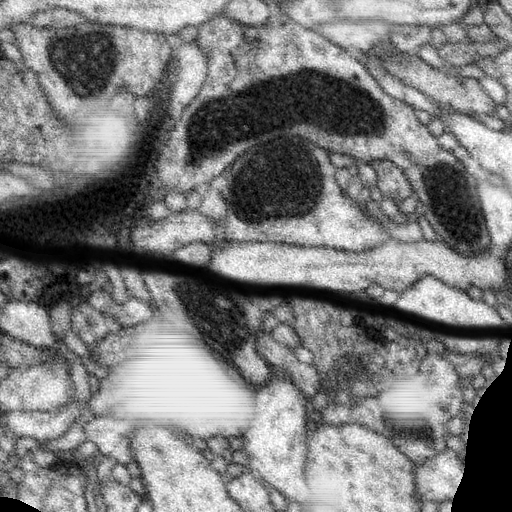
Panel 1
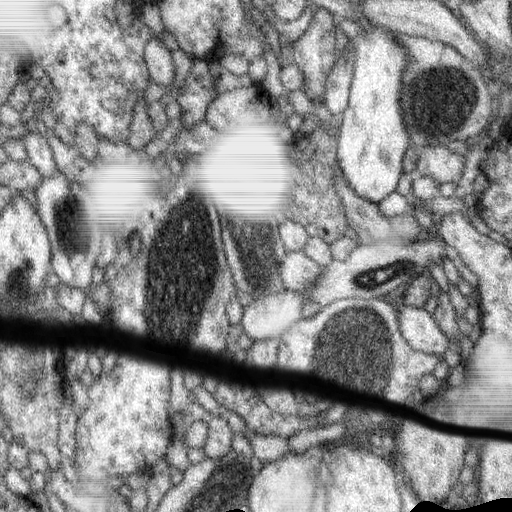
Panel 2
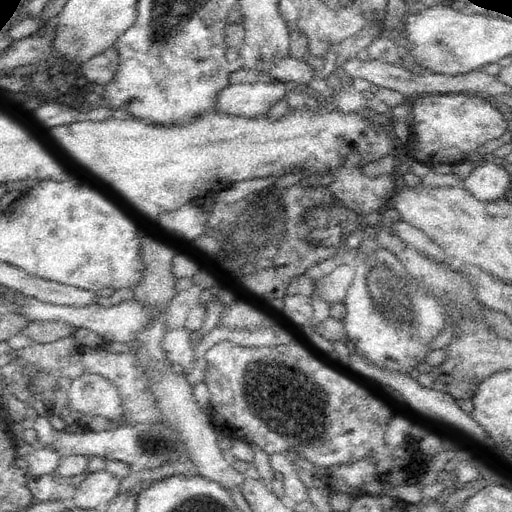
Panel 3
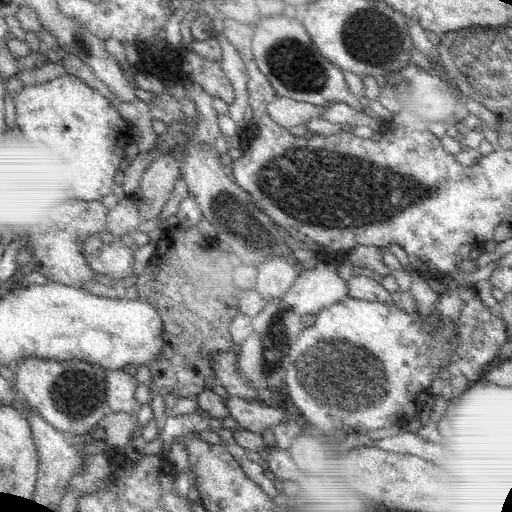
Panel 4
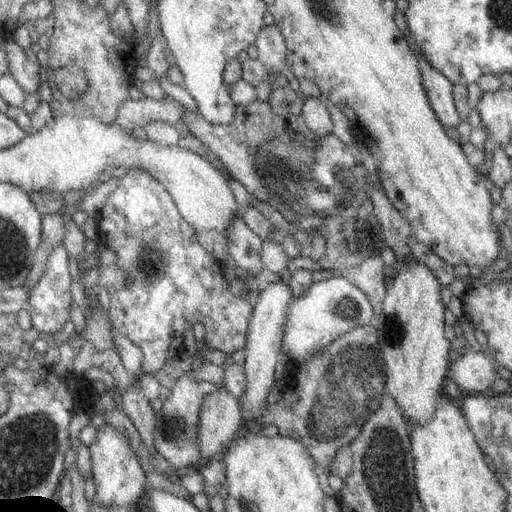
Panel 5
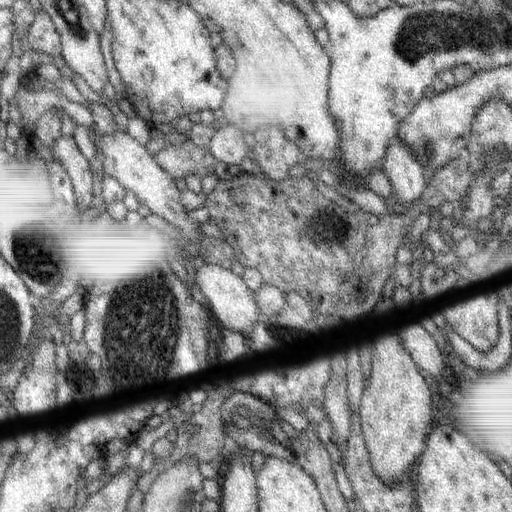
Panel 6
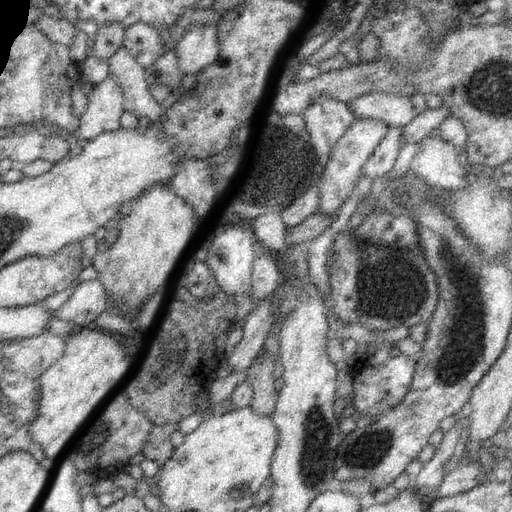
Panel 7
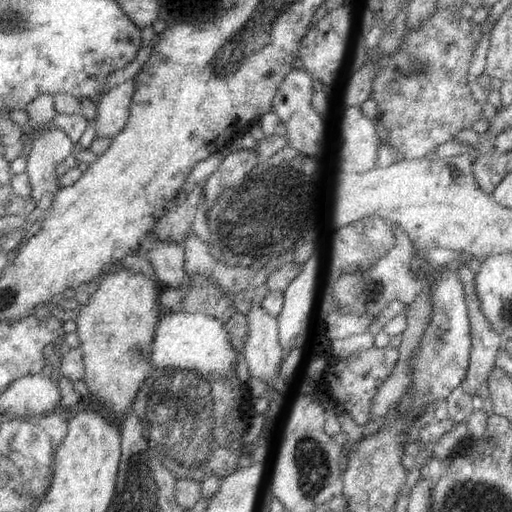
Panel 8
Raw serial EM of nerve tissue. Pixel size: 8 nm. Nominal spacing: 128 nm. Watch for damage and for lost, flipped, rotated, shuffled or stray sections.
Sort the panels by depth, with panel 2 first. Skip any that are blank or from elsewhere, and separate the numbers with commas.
2, 4, 6, 3, 5, 8, 7, 1

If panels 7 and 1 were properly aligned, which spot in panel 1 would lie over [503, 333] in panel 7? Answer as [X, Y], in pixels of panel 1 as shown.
[337, 62]

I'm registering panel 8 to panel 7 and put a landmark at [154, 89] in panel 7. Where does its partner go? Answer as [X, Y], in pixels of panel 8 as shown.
[95, 145]

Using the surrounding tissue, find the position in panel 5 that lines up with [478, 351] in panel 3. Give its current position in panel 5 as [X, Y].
[323, 431]

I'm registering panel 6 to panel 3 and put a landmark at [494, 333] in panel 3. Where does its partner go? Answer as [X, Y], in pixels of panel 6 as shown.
[328, 433]

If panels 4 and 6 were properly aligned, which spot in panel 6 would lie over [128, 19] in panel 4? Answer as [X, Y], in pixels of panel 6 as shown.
[50, 73]

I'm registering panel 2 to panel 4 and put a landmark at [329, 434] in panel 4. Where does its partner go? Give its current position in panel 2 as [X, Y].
[407, 354]

